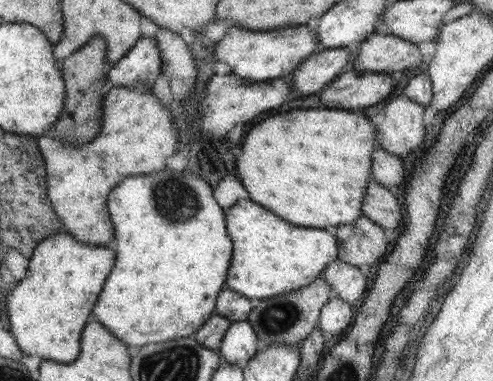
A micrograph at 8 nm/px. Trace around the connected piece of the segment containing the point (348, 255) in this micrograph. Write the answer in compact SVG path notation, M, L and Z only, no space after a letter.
M363 214L353 224L337 228L335 236L340 248L338 259L357 268L375 264L389 248L385 230Z

